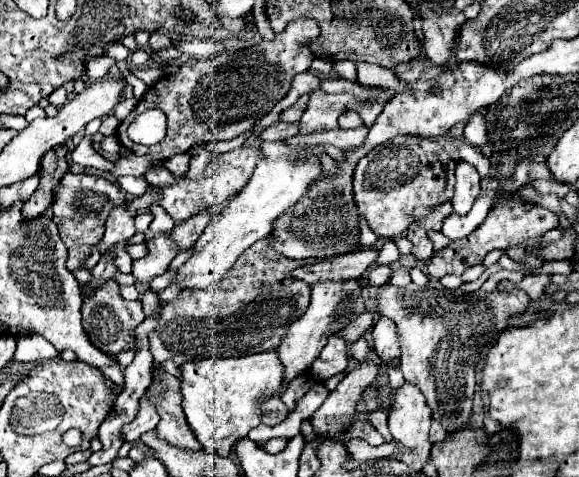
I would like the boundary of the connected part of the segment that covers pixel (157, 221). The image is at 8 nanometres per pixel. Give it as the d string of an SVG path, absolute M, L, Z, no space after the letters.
M159 204L151 205L150 210L154 215L153 222L151 222L151 226L149 226L149 234L151 234L151 236L155 236L155 234L159 234L159 232L169 232L171 228L174 228L175 222L171 220L171 217L165 213Z

